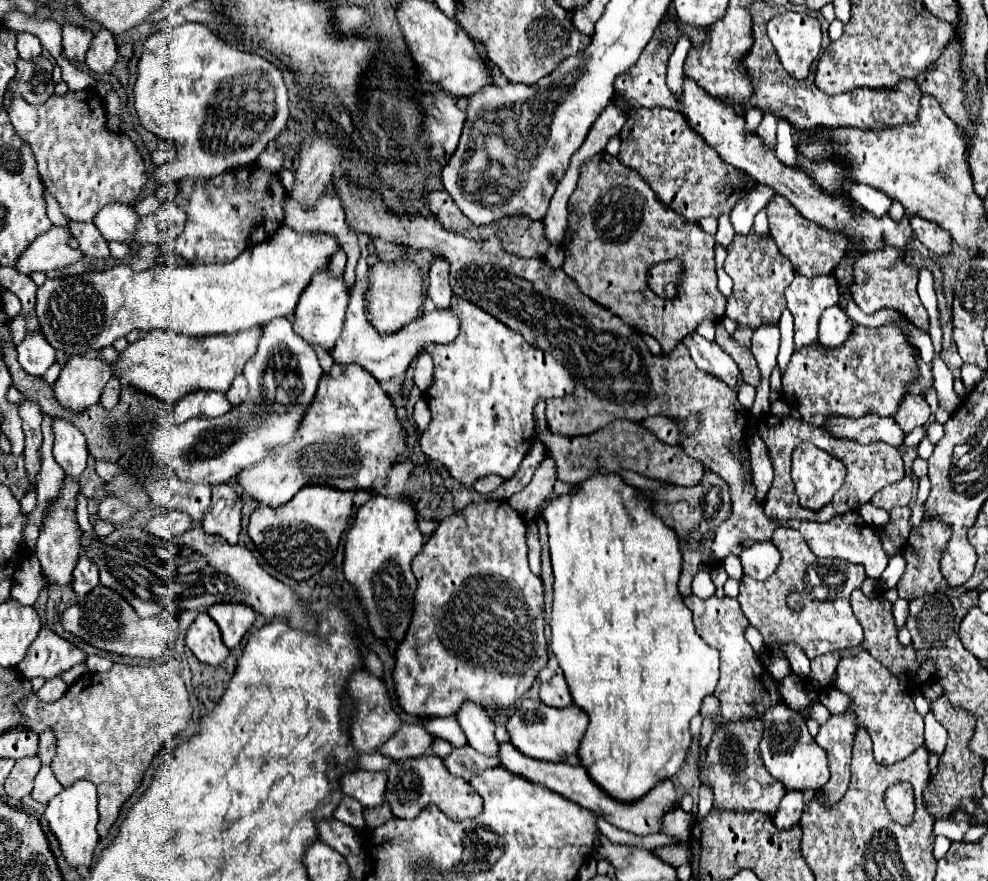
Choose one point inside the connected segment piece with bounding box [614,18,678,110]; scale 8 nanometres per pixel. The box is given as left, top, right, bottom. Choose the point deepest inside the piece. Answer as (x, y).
(644, 84)

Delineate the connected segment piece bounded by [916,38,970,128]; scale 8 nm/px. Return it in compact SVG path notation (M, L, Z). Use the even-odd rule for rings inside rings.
M958 38L956 42L948 44L942 58L936 60L934 68L930 66L916 78L918 88L922 94L934 96L940 108L960 126L966 128L970 124L970 116L964 110L964 92L962 92L962 76L960 76L960 62L958 62Z

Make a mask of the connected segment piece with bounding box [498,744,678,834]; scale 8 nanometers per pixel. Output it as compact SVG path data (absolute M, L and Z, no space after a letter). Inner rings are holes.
M500 744L500 760L502 764L514 772L520 774L524 778L528 778L530 782L542 784L548 790L580 804L586 810L596 812L598 816L602 816L606 822L610 822L612 826L632 832L632 834L654 834L660 832L660 818L664 816L666 810L670 810L678 800L676 800L676 792L670 780L662 780L660 784L656 784L656 788L652 788L646 796L642 796L640 800L634 802L620 802L612 796L608 796L594 780L590 780L588 772L582 766L570 766L570 764L554 764L554 762L542 762L542 760L534 760L528 756L522 756L522 752L518 752L512 744Z

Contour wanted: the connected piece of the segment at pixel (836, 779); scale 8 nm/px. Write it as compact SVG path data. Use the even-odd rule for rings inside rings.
M854 712L832 714L828 722L820 726L816 742L828 752L830 760L830 780L822 788L826 802L836 802L848 788L850 782L850 752L854 744L858 724L854 722Z

